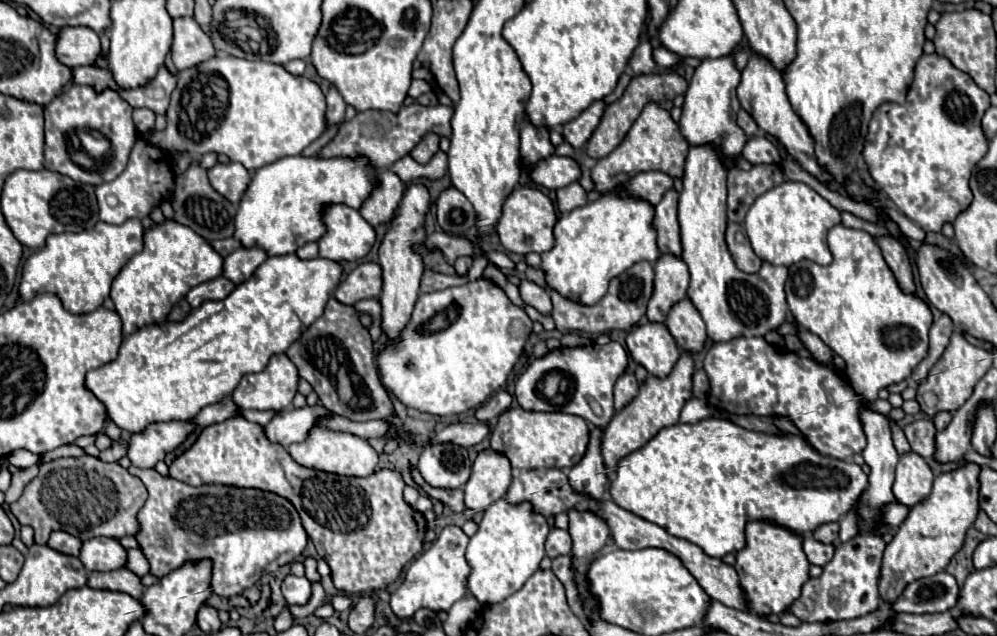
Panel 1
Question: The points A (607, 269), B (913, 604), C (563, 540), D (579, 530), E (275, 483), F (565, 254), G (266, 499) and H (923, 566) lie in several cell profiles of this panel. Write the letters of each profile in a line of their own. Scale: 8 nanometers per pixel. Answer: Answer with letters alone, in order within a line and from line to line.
A F
B
C
D
E
G
H

